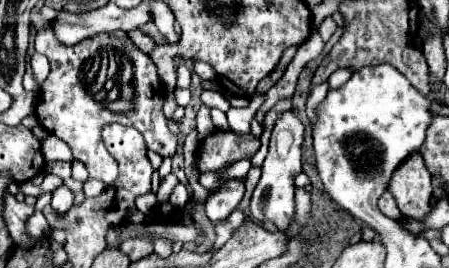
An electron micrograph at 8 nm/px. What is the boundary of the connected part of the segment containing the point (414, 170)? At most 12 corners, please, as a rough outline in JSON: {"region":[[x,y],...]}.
{"region":[[418,151],[396,167],[388,191],[404,217],[430,211],[432,175]]}

